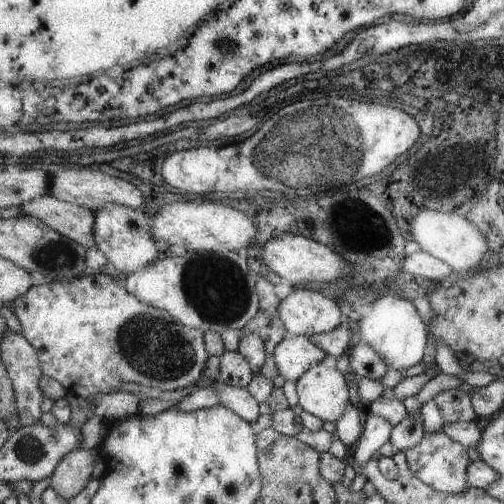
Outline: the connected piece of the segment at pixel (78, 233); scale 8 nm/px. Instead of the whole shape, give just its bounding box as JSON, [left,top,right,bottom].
[19,195,96,249]

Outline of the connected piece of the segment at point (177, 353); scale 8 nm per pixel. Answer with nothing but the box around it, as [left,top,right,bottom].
[13,273,207,398]

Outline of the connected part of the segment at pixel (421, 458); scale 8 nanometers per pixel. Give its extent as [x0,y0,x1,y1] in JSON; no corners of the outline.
[403,432,471,495]

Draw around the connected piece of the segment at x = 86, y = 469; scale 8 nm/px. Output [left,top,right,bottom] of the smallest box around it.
[49,447,99,501]

